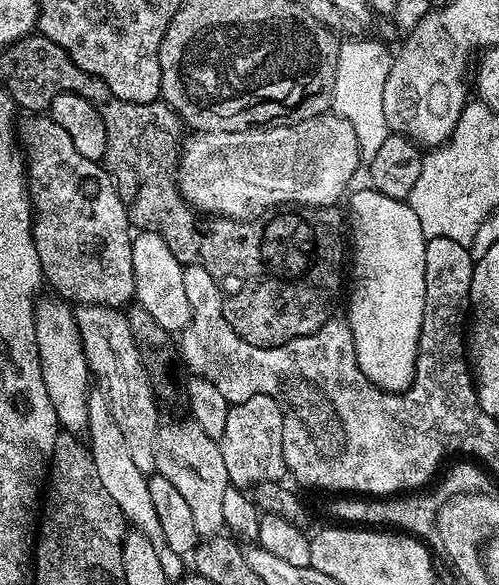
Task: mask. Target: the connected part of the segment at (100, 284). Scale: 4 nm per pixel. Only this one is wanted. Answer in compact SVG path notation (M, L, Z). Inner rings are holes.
M38 113L33 117L26 117L20 123L20 150L24 156L24 166L26 169L26 190L30 193L30 210L34 212L34 244L36 245L36 253L40 257L40 265L42 266L43 280L51 287L53 294L59 300L69 301L74 305L91 303L92 305L100 305L101 307L115 307L117 309L125 308L125 303L135 298L134 293L134 262L132 261L132 253L134 252L134 244L132 242L132 224L124 201L120 201L118 190L114 184L114 180L110 178L110 174L106 172L105 166L101 162L98 163L94 159L89 159L84 152L81 151L79 144L70 136L68 129L64 129L54 119L47 117L45 114Z

